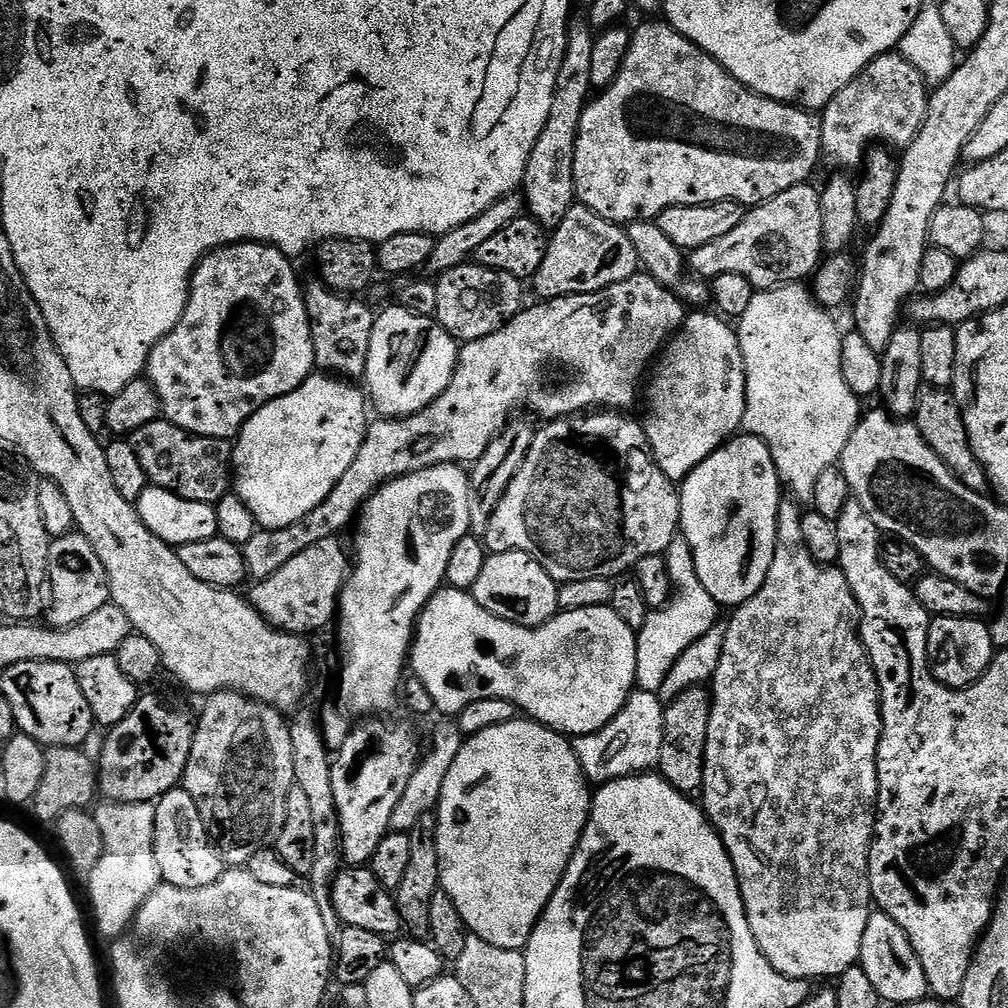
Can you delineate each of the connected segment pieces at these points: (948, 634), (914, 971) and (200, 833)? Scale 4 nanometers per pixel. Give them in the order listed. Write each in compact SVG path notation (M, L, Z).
M938 616L928 625L928 665L932 676L948 688L969 688L992 664L992 630L983 619Z
M879 910L873 911L866 922L866 934L862 934L862 950L858 961L859 967L866 970L874 990L878 990L881 1001L907 1006L910 1002L918 1002L929 995L926 982L926 970L922 970L922 962L918 962L918 954L914 954L914 946L910 946L910 938L890 918Z
M182 786L171 788L165 796L161 796L154 804L154 858L158 858L158 870L163 883L183 888L210 886L210 882L218 882L218 878L226 871L224 859L216 850L216 845L207 826L202 822L202 814L196 805L196 799Z

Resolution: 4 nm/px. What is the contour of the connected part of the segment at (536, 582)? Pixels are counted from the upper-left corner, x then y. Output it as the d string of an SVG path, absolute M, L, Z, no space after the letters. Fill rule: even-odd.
M493 552L470 589L473 598L490 614L518 626L537 628L561 611L558 581L546 574L544 567L525 552Z

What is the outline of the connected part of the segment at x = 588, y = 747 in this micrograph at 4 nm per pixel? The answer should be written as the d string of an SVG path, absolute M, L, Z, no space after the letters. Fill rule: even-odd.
M619 712L602 730L585 736L577 736L574 747L578 762L585 776L593 785L609 784L612 780L648 774L659 765L664 737L664 713L657 712Z

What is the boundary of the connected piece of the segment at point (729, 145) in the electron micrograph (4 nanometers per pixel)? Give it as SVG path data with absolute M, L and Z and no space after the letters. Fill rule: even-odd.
M648 18L640 29L632 32L630 50L622 62L618 78L614 78L609 88L603 89L595 98L589 99L584 108L580 119L578 142L574 150L574 186L577 201L594 210L594 214L615 224L627 226L636 220L655 221L656 217L662 214L662 210L670 210L670 206L694 206L723 200L755 206L782 194L782 190L790 190L794 186L811 181L816 163L820 164L822 160L821 121L811 111L799 106L781 104L779 100L771 100L768 96L759 96L758 93L751 92L742 82L732 77L714 57L706 54L694 42L690 42L690 38L678 34L678 30L674 30L674 26L667 20L652 19L656 18Z

